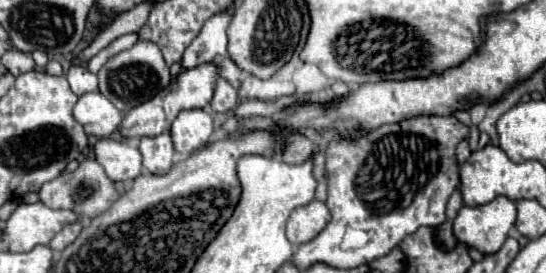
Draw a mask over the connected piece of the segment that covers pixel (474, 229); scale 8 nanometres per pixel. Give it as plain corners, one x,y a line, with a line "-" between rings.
505,196
481,206
461,206
453,220
453,234
459,242
477,248
483,254
497,252
515,226
517,208

